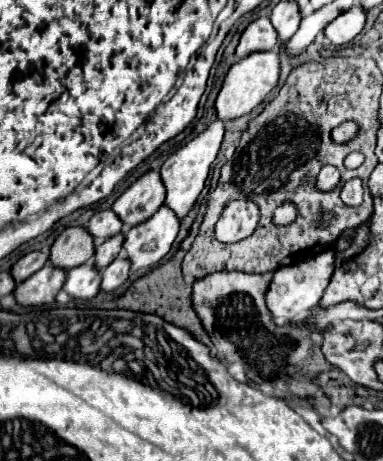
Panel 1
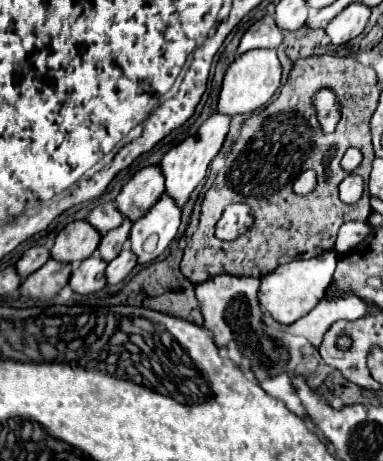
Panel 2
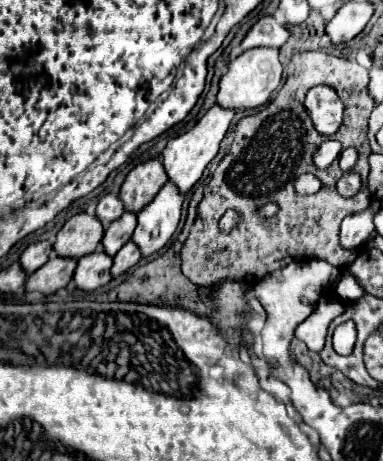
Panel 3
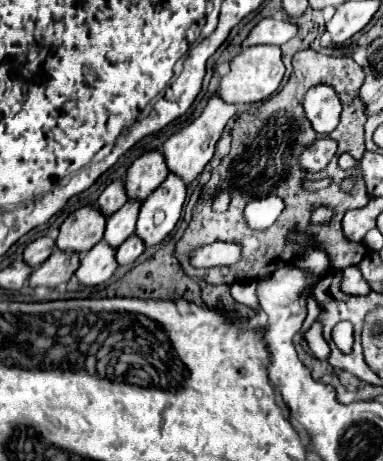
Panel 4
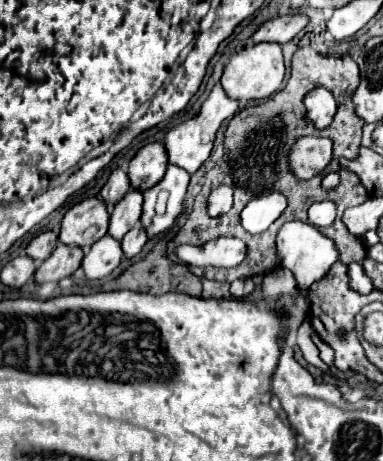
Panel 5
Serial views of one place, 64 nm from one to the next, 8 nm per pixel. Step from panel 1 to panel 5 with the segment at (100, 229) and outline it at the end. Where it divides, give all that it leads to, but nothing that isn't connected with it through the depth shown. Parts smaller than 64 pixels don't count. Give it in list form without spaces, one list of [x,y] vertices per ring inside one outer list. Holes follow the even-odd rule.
[[[114,168],[112,174],[108,176],[100,196],[104,198],[104,202],[108,204],[108,210],[112,210],[114,202],[118,202],[126,192],[130,190],[130,180],[128,180],[128,174],[122,170],[122,168]]]

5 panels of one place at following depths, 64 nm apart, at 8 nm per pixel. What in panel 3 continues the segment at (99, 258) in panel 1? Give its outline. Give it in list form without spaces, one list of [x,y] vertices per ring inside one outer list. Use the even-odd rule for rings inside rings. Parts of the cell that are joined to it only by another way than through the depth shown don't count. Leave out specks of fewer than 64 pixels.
[[[124,212],[118,220],[114,220],[106,228],[104,238],[102,238],[104,252],[108,252],[110,256],[114,256],[132,238],[134,228],[136,228],[136,214],[134,212]]]

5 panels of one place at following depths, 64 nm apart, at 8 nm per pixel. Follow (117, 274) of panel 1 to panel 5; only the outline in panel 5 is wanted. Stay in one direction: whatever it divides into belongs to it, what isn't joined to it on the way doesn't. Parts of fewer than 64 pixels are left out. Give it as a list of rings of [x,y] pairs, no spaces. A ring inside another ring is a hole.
[[[136,224],[132,230],[126,232],[126,236],[122,238],[122,250],[124,250],[124,258],[132,258],[136,256],[142,246],[146,244],[148,236],[144,236],[144,228],[140,228],[140,224]]]

